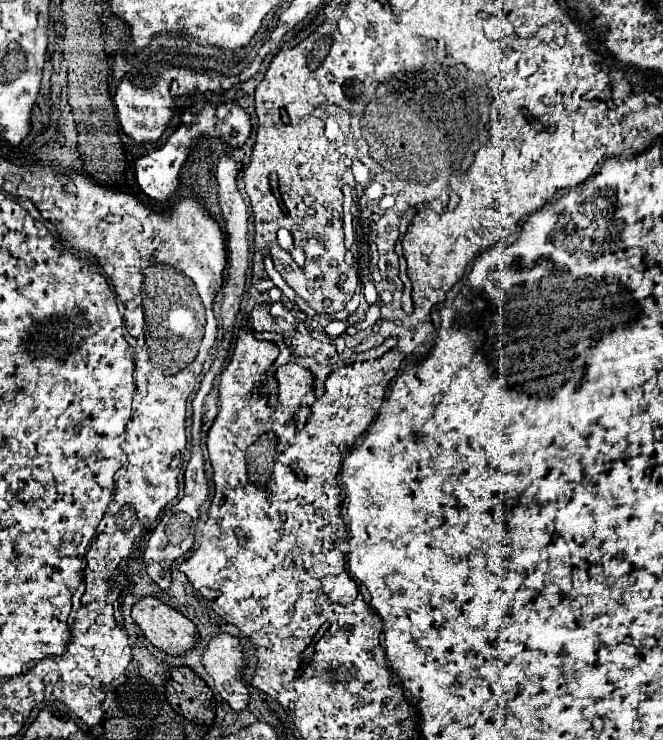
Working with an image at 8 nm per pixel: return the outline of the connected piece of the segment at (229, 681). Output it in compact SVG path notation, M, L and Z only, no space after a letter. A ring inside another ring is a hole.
M228 633L212 635L202 653L202 665L214 679L214 685L222 699L234 711L240 711L248 705L248 689L240 677L240 671L244 667L244 653L238 637L232 637Z

